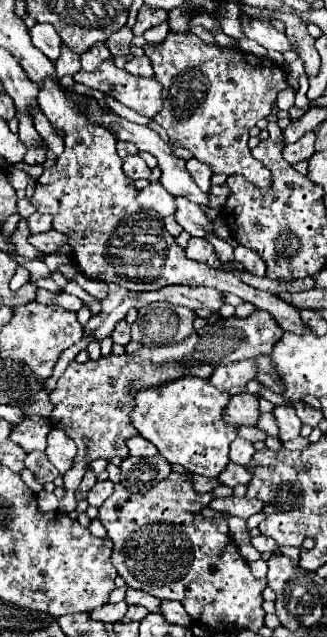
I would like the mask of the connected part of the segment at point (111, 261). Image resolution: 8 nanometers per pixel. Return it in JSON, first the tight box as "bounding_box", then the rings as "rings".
{"bounding_box":[31,80,311,334],"rings":[[[45,80],[37,102],[51,126],[63,130],[65,150],[57,162],[37,178],[31,204],[37,212],[53,216],[55,230],[71,236],[71,258],[85,276],[115,282],[137,292],[159,290],[167,284],[209,286],[221,292],[231,292],[241,300],[255,304],[259,310],[271,312],[287,332],[311,334],[311,328],[303,324],[299,310],[279,296],[247,286],[237,276],[223,274],[219,268],[189,260],[185,250],[179,248],[175,238],[167,232],[161,216],[135,202],[137,188],[121,168],[121,158],[115,150],[115,136],[101,126],[87,124],[79,110],[75,110],[73,104],[67,104],[59,84]]]}

